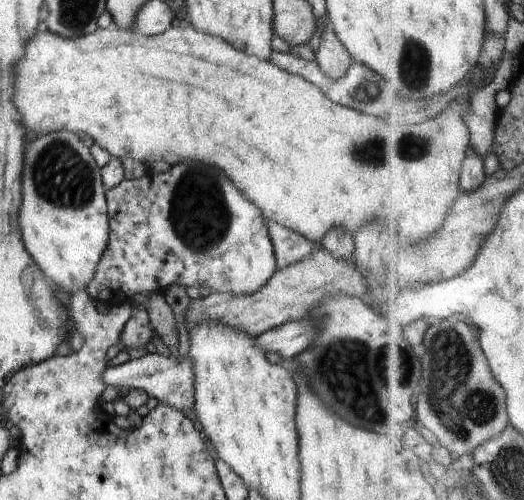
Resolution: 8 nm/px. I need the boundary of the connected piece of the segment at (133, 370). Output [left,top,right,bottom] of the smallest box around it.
[103,350,196,420]

